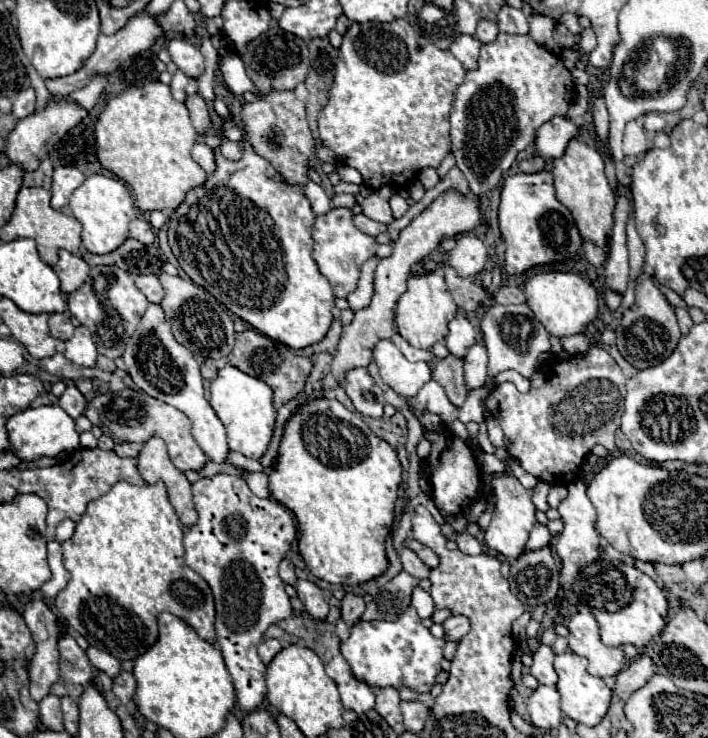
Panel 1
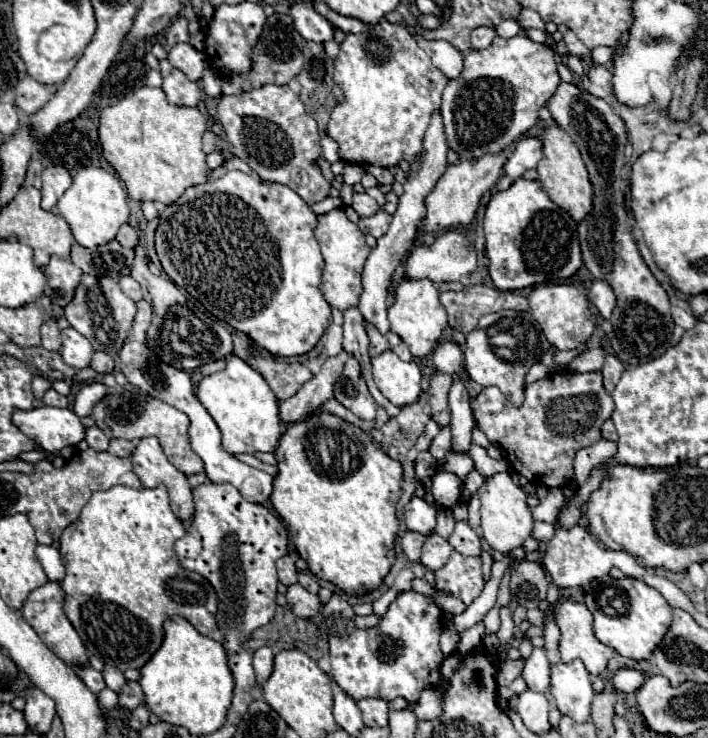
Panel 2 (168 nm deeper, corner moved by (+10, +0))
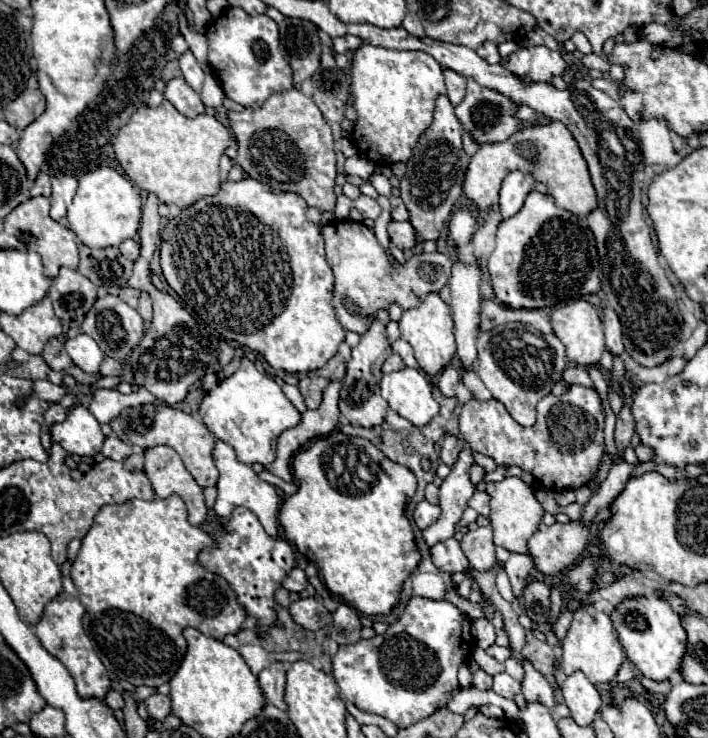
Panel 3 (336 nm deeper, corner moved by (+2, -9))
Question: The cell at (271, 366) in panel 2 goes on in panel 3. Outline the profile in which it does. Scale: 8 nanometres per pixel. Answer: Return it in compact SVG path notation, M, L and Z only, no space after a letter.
M300 376L298 378L298 390L300 390L302 398L304 398L304 404L310 410L318 408L320 398L322 398L322 390L326 388L326 384L328 384L328 380L318 378L318 376Z

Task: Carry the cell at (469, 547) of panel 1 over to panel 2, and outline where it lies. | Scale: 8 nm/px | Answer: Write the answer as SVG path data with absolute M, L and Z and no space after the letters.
M456 521L454 533L450 535L448 541L462 555L480 555L482 553L480 535L476 533L476 529L472 529L468 525L468 521Z

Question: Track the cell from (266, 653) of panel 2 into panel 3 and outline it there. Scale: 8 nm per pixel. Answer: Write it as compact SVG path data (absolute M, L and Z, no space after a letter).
M272 662L258 674L258 684L264 692L264 698L280 710L286 710L284 704L284 684L286 684L286 668L282 662Z

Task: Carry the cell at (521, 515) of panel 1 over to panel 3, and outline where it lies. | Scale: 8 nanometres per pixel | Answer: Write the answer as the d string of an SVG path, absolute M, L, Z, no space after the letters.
M504 478L502 482L488 482L486 494L490 496L490 524L494 528L494 544L502 546L516 554L528 554L528 540L538 530L538 524L542 520L542 506L534 498L534 492L530 486L526 486L520 478Z

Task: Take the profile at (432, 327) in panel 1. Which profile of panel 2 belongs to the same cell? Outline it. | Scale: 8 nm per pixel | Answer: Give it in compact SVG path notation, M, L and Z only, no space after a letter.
M404 279L396 287L396 301L392 303L392 307L388 307L390 329L410 347L410 353L414 357L430 355L434 351L434 347L438 345L438 341L442 339L444 329L448 325L446 309L442 307L438 295L440 295L438 289L428 279L418 279L418 281Z

